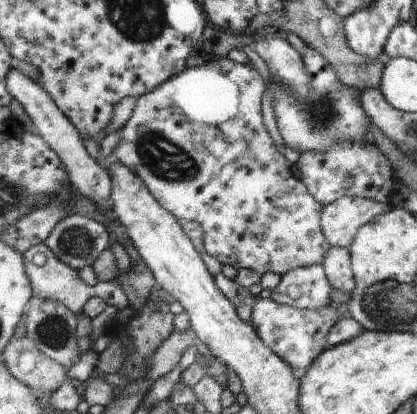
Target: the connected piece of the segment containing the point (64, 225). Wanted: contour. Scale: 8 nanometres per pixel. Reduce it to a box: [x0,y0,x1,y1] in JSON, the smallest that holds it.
[44,213,111,271]

